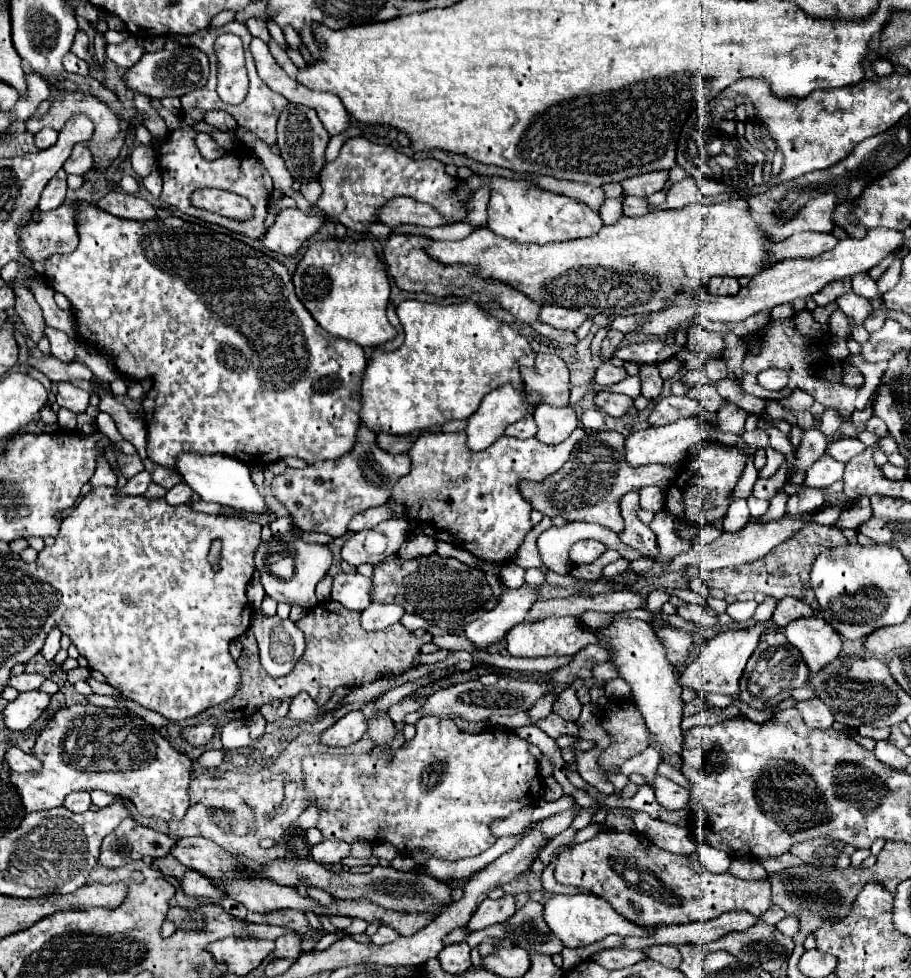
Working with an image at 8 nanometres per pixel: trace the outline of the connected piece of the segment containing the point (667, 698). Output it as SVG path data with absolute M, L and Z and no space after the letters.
M616 614L616 618L596 630L596 636L602 638L606 644L606 650L610 654L610 664L618 670L618 676L626 680L632 688L632 698L646 722L648 732L652 734L654 742L660 746L662 760L668 760L672 756L680 756L684 736L682 736L682 706L684 702L680 700L682 688L678 688L678 672L670 666L666 658L664 646L658 642L652 626L644 620L632 620L632 618L622 618Z

